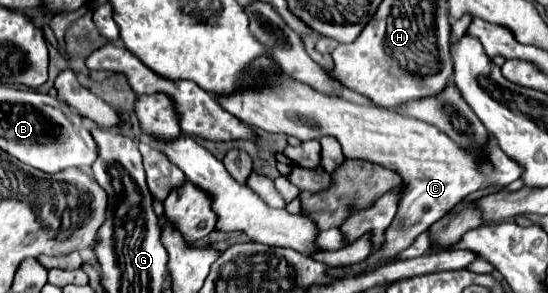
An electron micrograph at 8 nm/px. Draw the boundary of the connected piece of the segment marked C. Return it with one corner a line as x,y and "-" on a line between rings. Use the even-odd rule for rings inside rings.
287,75
271,77
261,87
237,91
223,99
217,97
217,101
223,105
225,111
239,117
251,127
265,129
269,133
293,135
299,141
321,139
325,135
331,135
339,141
347,159
371,161
401,175
407,185
407,191
399,203
399,215
395,223
387,229
383,251
377,251
375,255
367,257
365,261
353,267
367,267
383,259
393,259
399,251
407,249
419,233
427,231
435,221
439,221
451,207
461,203
467,195
491,185
507,185
519,179
523,173
523,167
501,151
495,137
489,137
481,149
469,151
451,141
435,125
407,115
399,115
389,109
357,105
343,97
319,93
313,87
295,81
-
483,161
489,163
491,175
483,175

